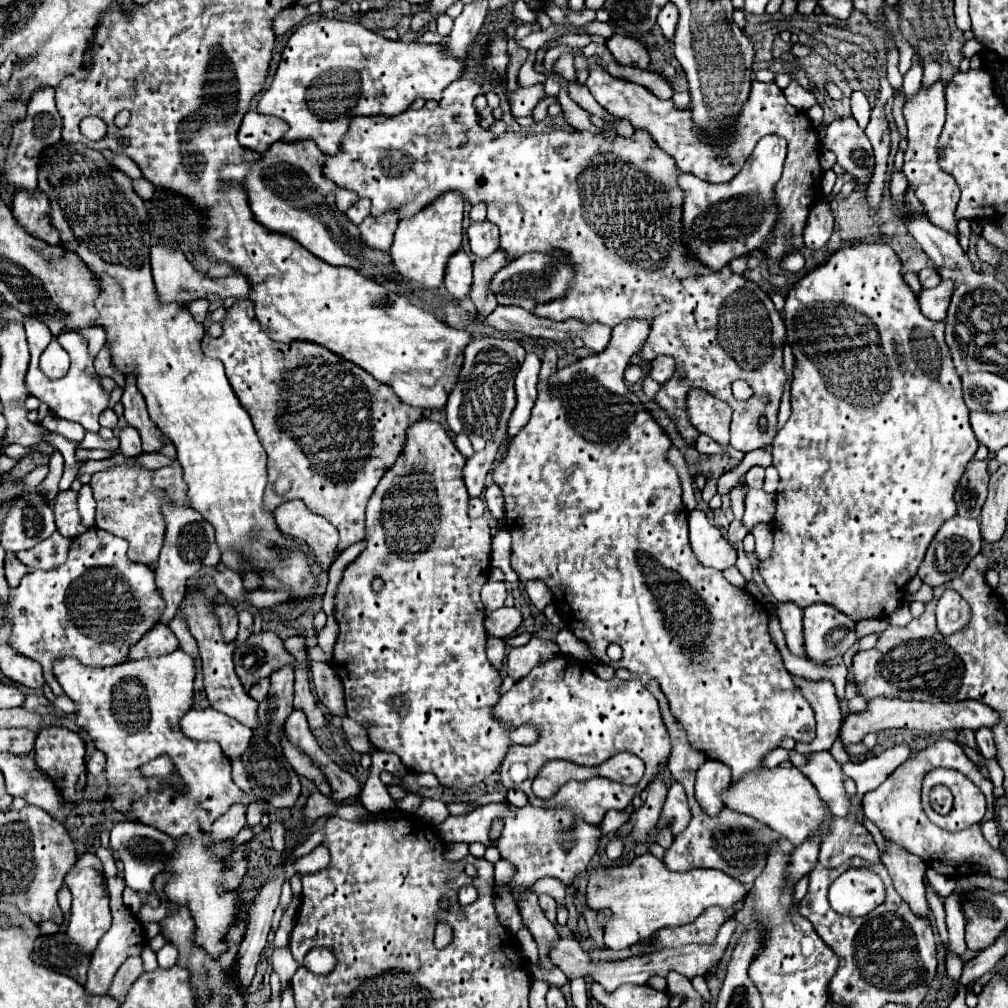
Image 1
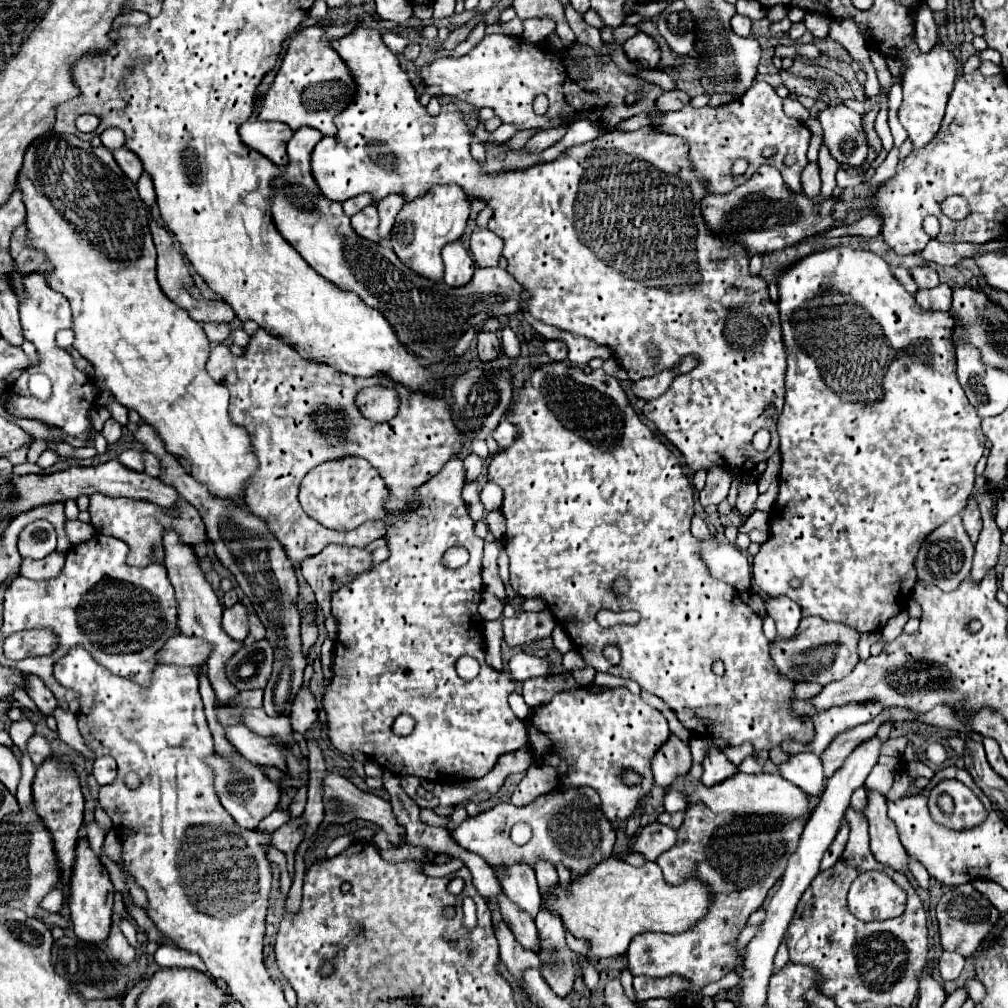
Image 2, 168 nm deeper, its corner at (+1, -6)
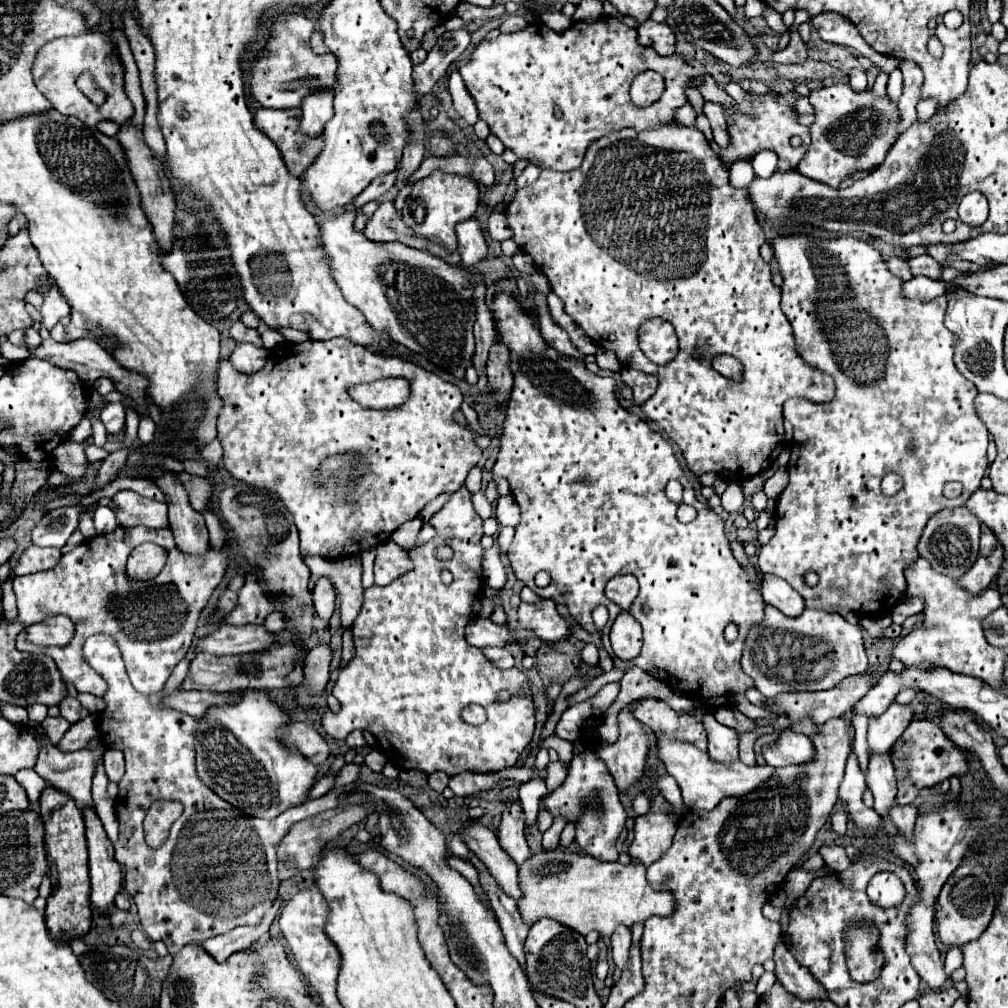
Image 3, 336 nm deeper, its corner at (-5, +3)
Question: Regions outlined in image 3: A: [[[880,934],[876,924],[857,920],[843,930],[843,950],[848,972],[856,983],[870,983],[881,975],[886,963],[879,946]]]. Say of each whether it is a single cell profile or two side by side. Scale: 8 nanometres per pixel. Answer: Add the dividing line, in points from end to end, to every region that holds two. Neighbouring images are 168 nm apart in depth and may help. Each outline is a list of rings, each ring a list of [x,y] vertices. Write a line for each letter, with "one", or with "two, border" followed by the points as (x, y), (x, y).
A: one

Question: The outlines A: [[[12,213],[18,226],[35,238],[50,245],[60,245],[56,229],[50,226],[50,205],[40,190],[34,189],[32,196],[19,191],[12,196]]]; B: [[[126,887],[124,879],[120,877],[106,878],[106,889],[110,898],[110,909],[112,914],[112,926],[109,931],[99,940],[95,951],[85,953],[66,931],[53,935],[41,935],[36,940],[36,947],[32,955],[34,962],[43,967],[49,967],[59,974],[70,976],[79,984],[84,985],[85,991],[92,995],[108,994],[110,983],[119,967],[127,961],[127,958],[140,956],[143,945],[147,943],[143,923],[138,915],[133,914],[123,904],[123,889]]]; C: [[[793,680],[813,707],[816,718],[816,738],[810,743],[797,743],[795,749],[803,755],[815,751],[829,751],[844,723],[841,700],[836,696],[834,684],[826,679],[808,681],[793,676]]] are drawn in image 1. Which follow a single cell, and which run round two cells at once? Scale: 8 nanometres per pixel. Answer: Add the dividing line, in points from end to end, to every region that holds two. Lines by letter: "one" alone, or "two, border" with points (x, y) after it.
A: one
B: two, border (92, 953), (87, 969), (84, 984)
C: one

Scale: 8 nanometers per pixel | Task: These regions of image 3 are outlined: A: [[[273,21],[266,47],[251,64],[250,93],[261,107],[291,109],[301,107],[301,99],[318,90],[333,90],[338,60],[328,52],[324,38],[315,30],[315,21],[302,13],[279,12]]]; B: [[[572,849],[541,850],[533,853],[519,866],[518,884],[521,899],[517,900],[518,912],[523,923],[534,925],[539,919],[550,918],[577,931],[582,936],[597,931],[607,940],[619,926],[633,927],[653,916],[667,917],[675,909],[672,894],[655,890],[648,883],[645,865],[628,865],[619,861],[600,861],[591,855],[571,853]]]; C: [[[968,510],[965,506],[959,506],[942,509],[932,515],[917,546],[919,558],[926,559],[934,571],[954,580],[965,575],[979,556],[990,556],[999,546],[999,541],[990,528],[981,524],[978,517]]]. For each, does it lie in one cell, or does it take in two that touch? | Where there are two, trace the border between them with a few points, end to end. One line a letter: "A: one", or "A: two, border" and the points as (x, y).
A: two, border (314, 29), (309, 36), (309, 46), (318, 54), (329, 52)
B: one
C: two, border (981, 524), (978, 537), (979, 555)

